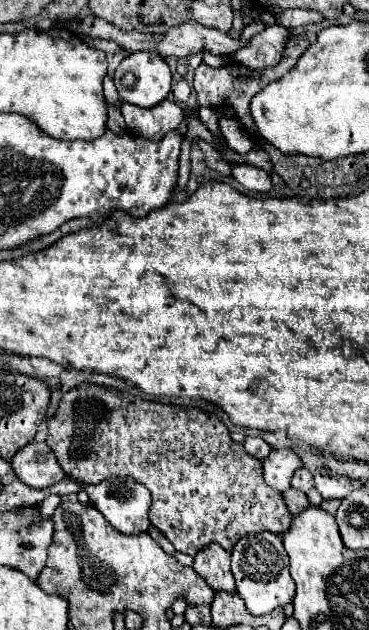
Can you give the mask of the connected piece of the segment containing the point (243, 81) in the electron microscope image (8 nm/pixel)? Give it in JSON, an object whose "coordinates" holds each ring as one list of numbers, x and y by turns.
{"coordinates":[[292,36,288,40,286,52,284,52,284,58,280,60,280,64,274,66,274,68,268,68,268,70,260,70,254,76,238,76,238,78,232,78,226,68,210,68,208,64,200,64,196,68,196,74,194,74,194,88,196,88,196,94,198,94,200,106,210,106,210,108,216,108,218,110,220,108,218,104,226,104,234,112,234,116,242,122,244,128,246,126,252,126,252,118,250,118,250,110,248,110,248,104,250,104,252,96,258,90,262,90,266,84,282,78,292,68,292,64,296,64,296,60,300,58,300,54,306,48,308,48,308,40,304,36]]}

